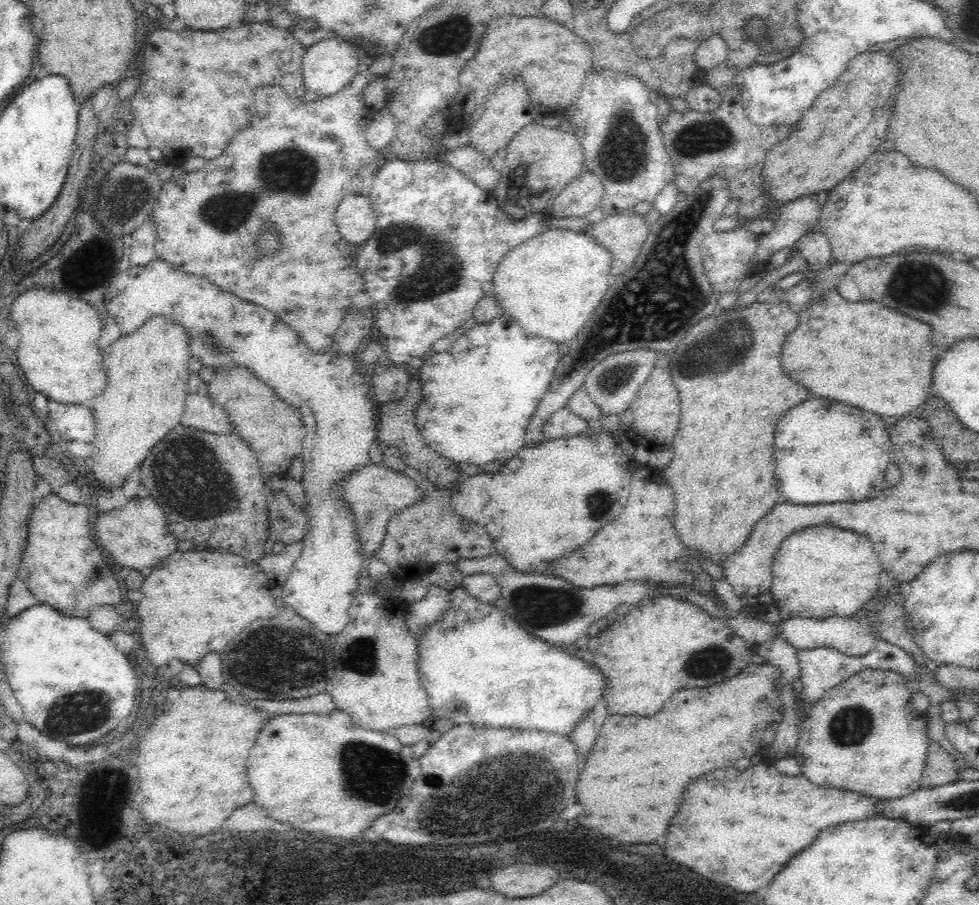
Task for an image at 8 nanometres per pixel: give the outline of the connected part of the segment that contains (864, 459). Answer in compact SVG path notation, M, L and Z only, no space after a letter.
M810 398L796 408L790 408L786 416L776 424L774 436L774 464L776 486L780 496L788 503L815 505L816 503L858 502L880 496L888 488L886 466L893 459L892 441L880 416L840 404L826 398Z

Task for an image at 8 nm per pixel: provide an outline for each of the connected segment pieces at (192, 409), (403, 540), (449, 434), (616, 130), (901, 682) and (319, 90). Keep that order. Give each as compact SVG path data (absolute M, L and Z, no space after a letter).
M189 394L181 424L216 434L224 432L227 435L233 434L226 411L203 394Z
M395 447L383 449L383 464L397 473L409 476L425 492L420 502L408 508L403 508L392 515L392 518L388 520L388 524L386 524L386 535L382 544L373 553L378 560L389 566L389 574L392 574L392 576L400 581L410 580L414 576L424 572L431 565L455 563L460 559L479 559L495 552L492 538L486 533L486 529L460 516L451 507L451 498L454 493L458 492L458 488L440 488L439 485L433 483L425 476L424 471L405 463Z
M508 314L498 315L498 318L494 318L492 322L479 323L478 325L470 328L465 334L462 334L460 338L452 344L451 348L443 352L430 352L426 357L424 357L423 365L414 374L418 376L422 383L422 393L424 398L422 403L416 409L416 426L418 430L422 433L426 444L433 450L436 451L440 456L449 458L460 466L480 466L482 464L488 464L489 462L500 462L507 461L512 457L515 457L518 452L524 448L526 428L538 402L546 396L548 392L548 386L550 386L550 381L553 379L554 373L556 372L556 367L560 362L563 346L560 346L560 352L558 352L558 344L550 342L545 338L539 336L529 337L523 332L520 324L511 318Z
M592 68L587 72L580 89L579 99L565 111L570 115L571 122L568 129L571 130L580 141L583 148L584 161L583 172L590 172L600 179L604 187L601 203L580 219L554 217L548 220L545 230L561 228L576 232L585 232L590 224L598 222L610 216L610 214L632 209L638 202L654 202L656 196L668 184L673 182L675 168L673 160L668 156L663 138L658 128L660 120L656 105L651 101L654 95L638 77L624 75L612 69L596 71Z
M865 668L858 671L854 676L849 676L844 682L837 684L834 688L827 690L824 696L820 697L819 701L812 703L809 715L797 724L798 742L792 757L797 760L798 765L801 767L800 774L804 775L808 781L816 786L854 791L882 800L896 800L920 788L929 789L958 780L958 771L956 771L956 764L955 760L952 759L952 755L946 752L943 747L940 747L938 742L932 741L927 737L927 726L929 725L927 713L923 714L913 708L909 697L911 689L912 686L908 685L906 679L898 673Z
M338 36L320 40L307 48L301 64L305 87L318 97L338 94L361 71L356 49L350 42Z

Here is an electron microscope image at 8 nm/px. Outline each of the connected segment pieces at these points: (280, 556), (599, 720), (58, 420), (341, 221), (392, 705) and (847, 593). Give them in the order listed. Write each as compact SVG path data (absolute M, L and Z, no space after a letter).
M301 541L290 543L285 546L282 552L266 554L254 563L264 571L264 574L275 585L283 585L298 556L300 556L300 550L302 550Z
M604 702L598 704L584 717L572 731L571 741L578 748L580 756L586 760L592 746L596 744L596 738L600 736L600 728L608 716L608 707Z
M48 400L48 410L52 421L56 423L58 433L70 440L92 442L96 436L92 410L86 406L68 406L62 402Z
M356 192L349 193L338 205L335 223L345 245L357 248L366 242L376 224L376 215L370 199Z
M373 590L360 592L352 601L348 624L334 636L336 674L328 680L326 692L332 696L336 709L350 715L356 724L370 731L388 733L404 725L430 726L434 716L428 693L420 682L417 640L406 627L404 612L387 608L386 603L387 598Z
M810 526L782 542L771 571L773 581L769 596L780 609L782 619L792 616L828 618L860 612L876 594L883 568L868 537L834 526Z

